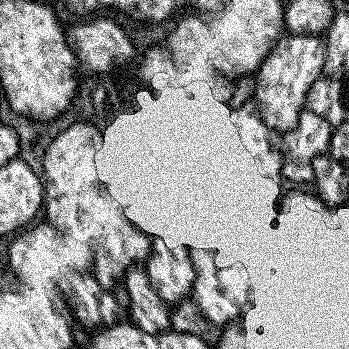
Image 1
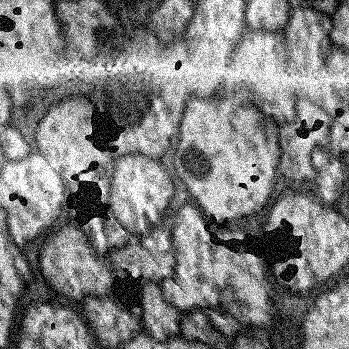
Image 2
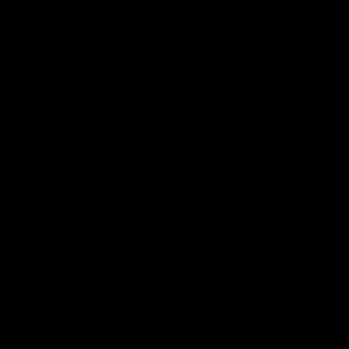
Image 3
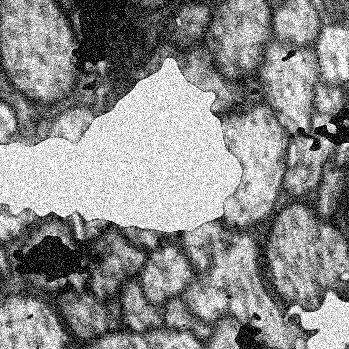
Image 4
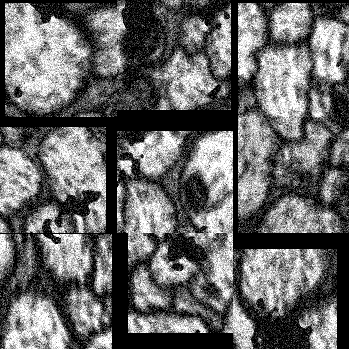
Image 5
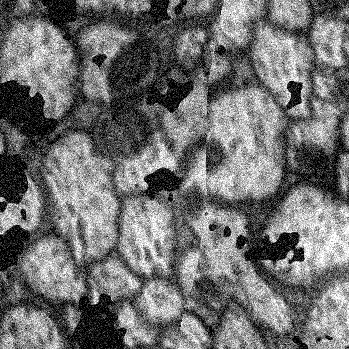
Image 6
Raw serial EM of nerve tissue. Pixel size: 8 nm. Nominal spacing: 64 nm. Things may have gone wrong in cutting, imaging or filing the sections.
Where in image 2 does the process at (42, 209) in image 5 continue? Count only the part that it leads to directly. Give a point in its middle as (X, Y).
(68, 260)

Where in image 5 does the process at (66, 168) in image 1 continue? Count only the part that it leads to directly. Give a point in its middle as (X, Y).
(73, 157)

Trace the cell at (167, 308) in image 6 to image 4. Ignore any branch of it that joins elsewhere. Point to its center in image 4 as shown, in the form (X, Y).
(166, 276)

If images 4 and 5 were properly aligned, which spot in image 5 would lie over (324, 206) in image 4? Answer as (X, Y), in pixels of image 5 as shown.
(325, 195)

